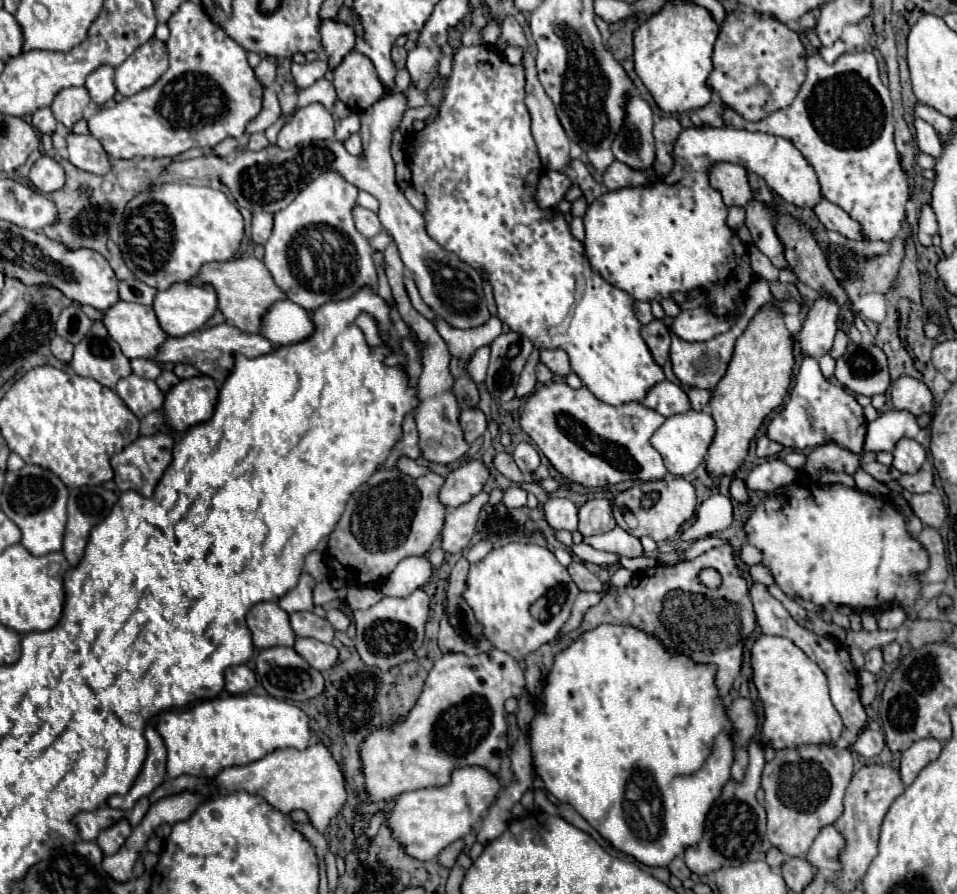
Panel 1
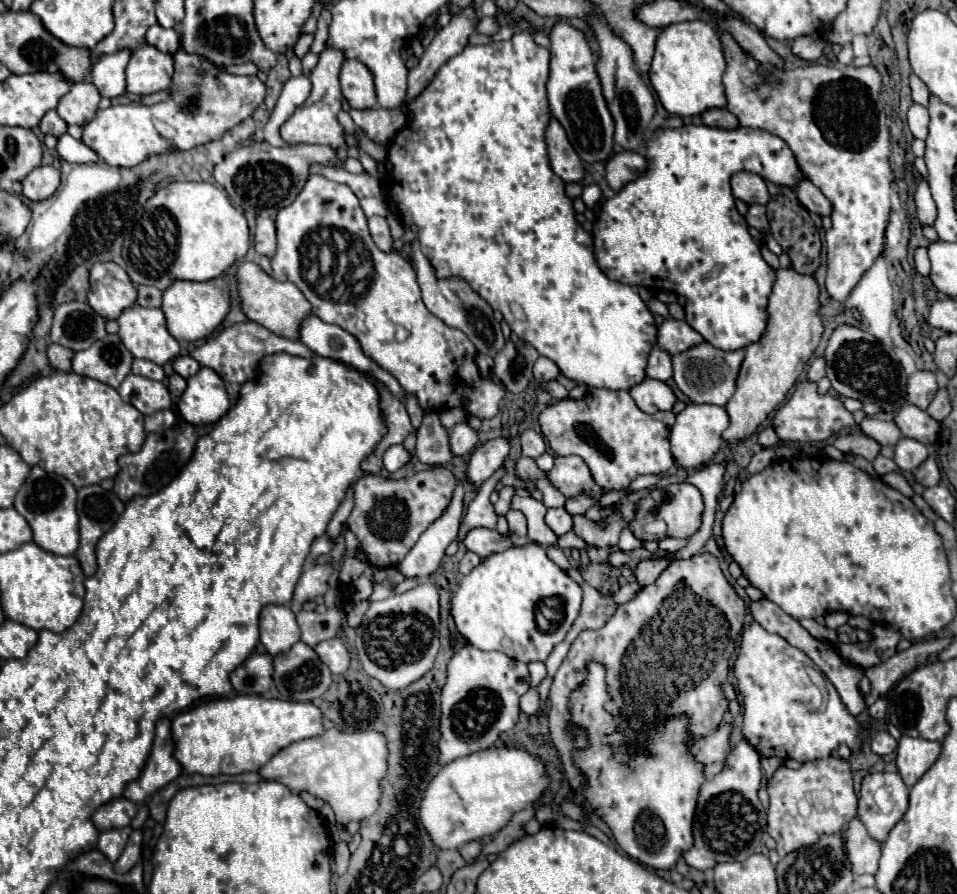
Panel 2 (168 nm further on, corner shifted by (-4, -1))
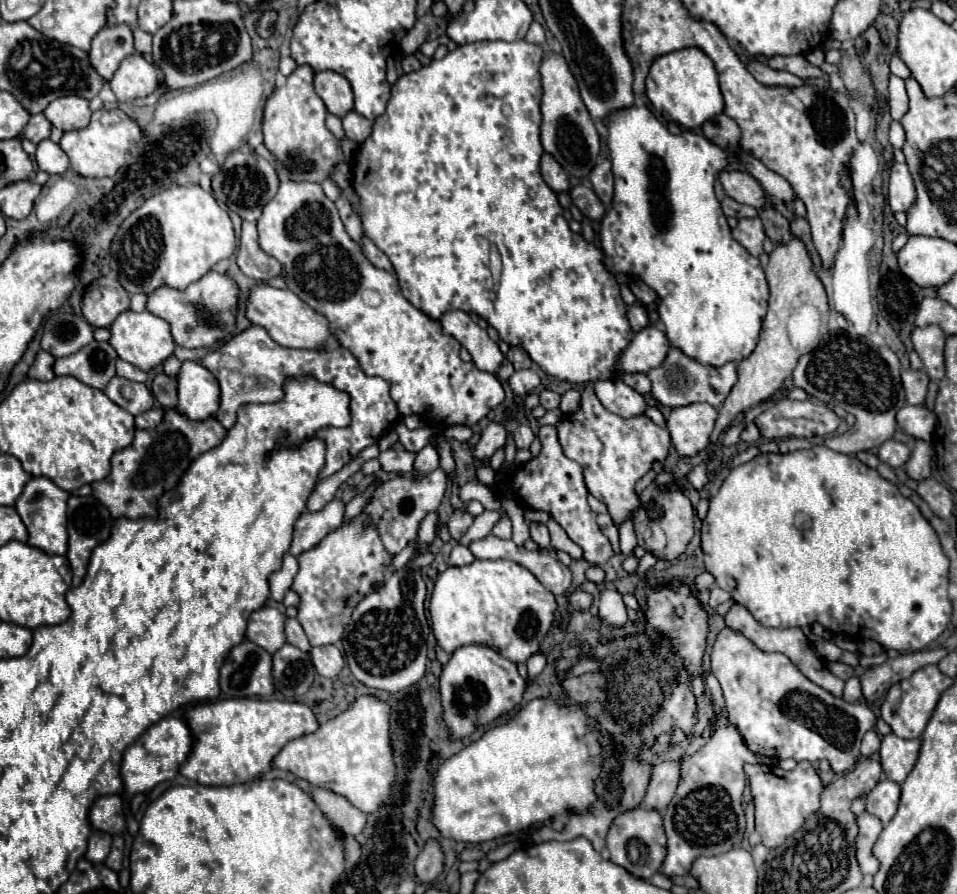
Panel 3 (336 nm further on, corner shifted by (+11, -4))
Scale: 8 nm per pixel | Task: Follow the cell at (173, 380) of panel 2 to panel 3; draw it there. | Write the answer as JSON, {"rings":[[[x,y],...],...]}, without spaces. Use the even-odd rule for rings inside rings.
{"rings":[[[159,373],[153,379],[151,391],[155,395],[155,399],[165,407],[165,409],[173,409],[177,405],[177,381],[173,377],[167,377],[165,373]]]}

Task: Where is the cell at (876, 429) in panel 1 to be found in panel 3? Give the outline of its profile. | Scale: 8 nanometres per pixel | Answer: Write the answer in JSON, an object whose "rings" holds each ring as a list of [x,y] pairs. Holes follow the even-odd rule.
{"rings":[[[905,405],[897,411],[897,427],[909,437],[929,443],[935,429],[935,413],[923,405]]]}

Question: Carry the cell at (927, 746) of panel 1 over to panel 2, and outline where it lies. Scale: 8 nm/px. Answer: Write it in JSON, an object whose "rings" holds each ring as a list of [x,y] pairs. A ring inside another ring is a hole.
{"rings":[[[902,736],[896,750],[896,766],[902,780],[908,786],[914,786],[924,776],[924,772],[936,762],[936,758],[940,756],[940,748],[940,742]]]}

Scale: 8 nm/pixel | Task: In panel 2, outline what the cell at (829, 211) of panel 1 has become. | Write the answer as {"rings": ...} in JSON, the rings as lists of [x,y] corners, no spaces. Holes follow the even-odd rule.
{"rings":[[[802,178],[792,190],[796,192],[798,200],[802,202],[802,206],[806,206],[808,212],[816,212],[820,216],[830,216],[830,212],[832,212],[830,202],[824,198],[824,194],[820,194],[820,190],[816,190],[816,186],[812,186],[812,182]]]}

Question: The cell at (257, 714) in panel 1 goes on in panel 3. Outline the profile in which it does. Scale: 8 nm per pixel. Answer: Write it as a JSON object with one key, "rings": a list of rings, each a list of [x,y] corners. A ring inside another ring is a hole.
{"rings":[[[217,699],[199,703],[189,709],[183,719],[191,729],[193,747],[187,761],[181,765],[181,775],[203,785],[247,783],[257,773],[271,769],[271,759],[287,741],[313,733],[319,727],[313,711],[297,701]]]}

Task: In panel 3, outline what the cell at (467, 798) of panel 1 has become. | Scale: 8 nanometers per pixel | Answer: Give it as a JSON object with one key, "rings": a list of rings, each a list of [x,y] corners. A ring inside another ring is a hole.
{"rings":[[[545,699],[531,701],[511,717],[511,723],[489,729],[481,739],[449,757],[437,769],[433,779],[431,823],[445,839],[483,843],[507,833],[521,831],[559,813],[585,813],[585,809],[593,803],[593,781],[599,777],[603,761],[597,735],[589,727],[591,723],[593,721],[577,705],[559,707]]]}

